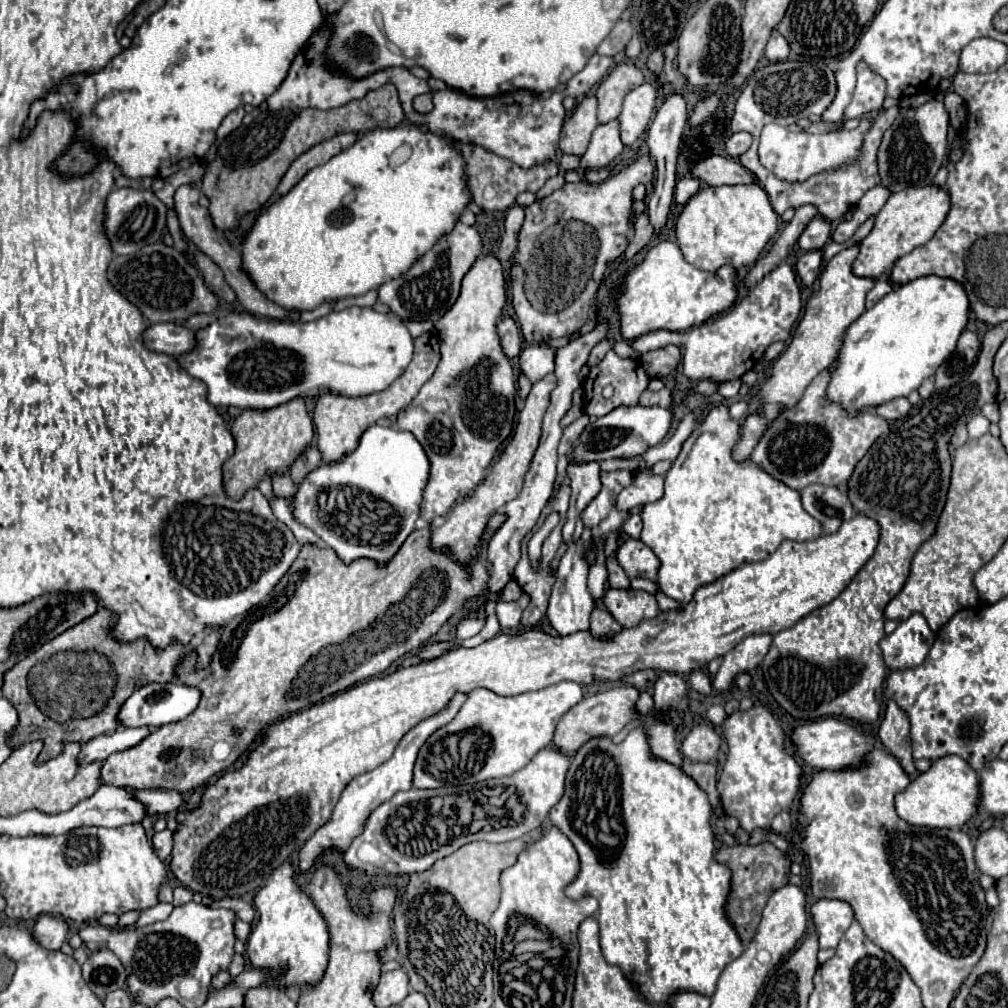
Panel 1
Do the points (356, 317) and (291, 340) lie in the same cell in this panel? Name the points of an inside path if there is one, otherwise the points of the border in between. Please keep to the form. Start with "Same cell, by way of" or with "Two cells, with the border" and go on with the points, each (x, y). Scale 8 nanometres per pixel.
Same cell, by way of (296, 345)

